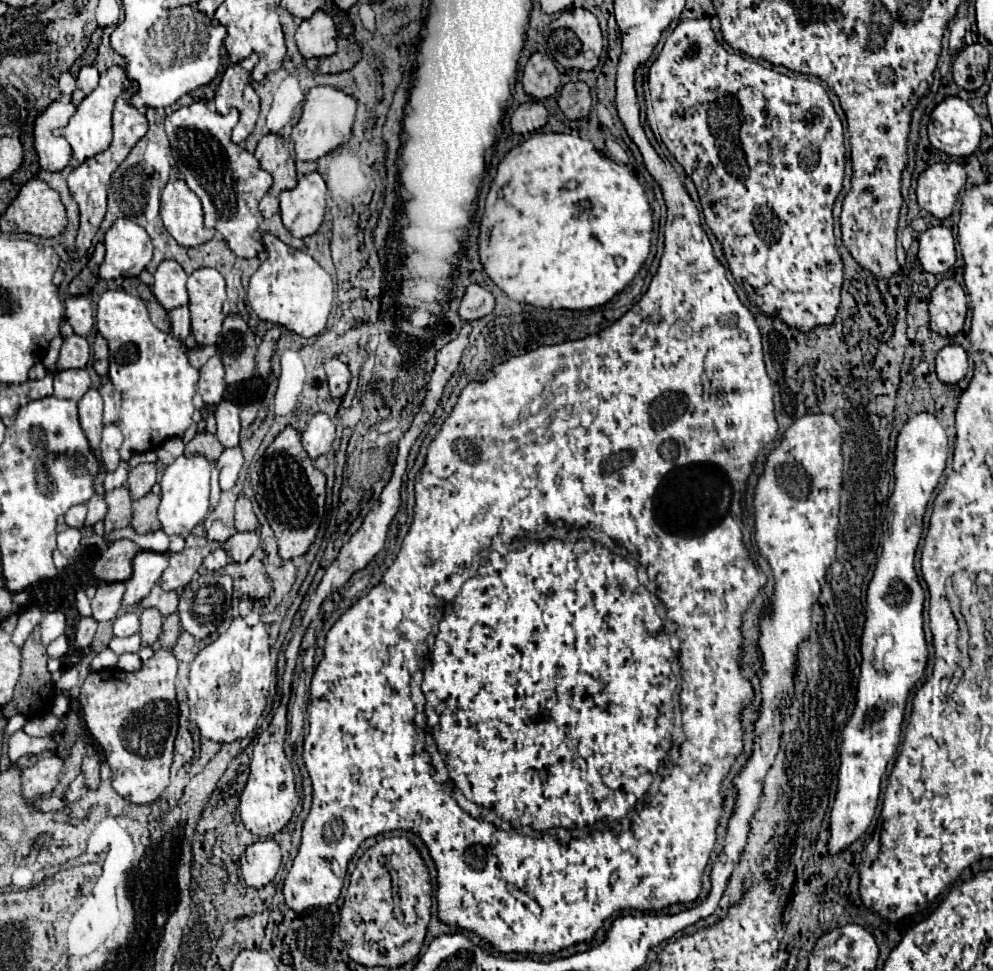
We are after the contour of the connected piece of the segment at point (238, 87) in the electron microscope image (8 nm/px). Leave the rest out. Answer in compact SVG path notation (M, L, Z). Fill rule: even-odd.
M251 54L249 58L245 58L239 64L233 64L225 72L225 76L217 88L217 96L223 96L227 100L227 104L235 106L241 114L237 126L233 128L235 144L243 142L253 132L257 116L259 116L259 96L249 84L249 74L255 64L257 64L255 54Z

